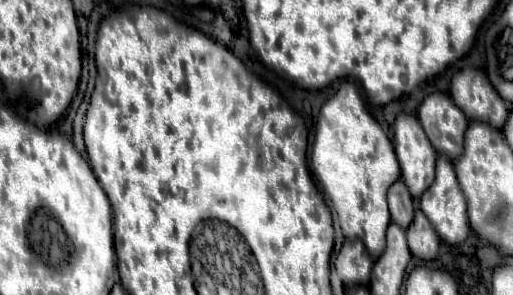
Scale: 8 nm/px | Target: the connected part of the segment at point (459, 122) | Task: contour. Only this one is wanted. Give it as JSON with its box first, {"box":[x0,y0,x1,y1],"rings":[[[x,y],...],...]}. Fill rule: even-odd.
{"box":[417,92,469,160],"rings":[[[431,92],[419,106],[417,118],[427,132],[433,148],[447,154],[451,160],[459,158],[463,152],[463,134],[467,130],[469,118],[451,96],[445,92]]]}

